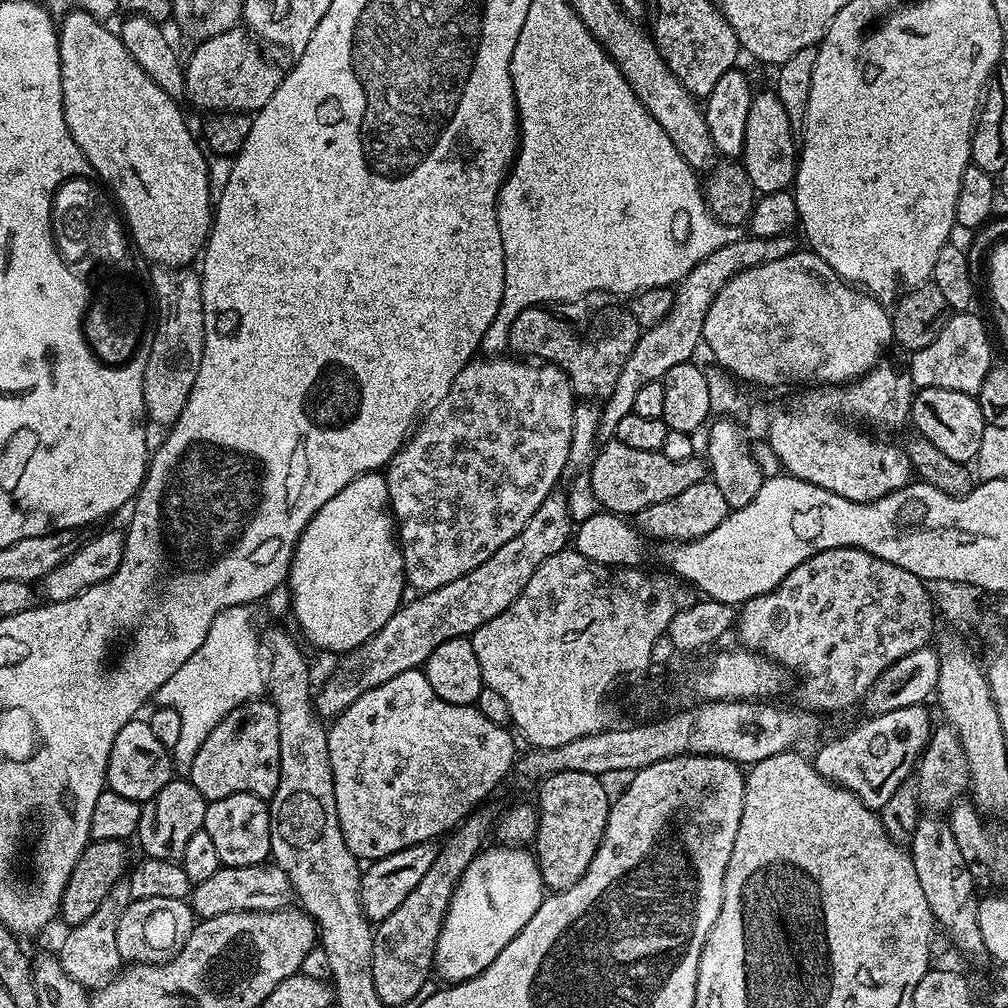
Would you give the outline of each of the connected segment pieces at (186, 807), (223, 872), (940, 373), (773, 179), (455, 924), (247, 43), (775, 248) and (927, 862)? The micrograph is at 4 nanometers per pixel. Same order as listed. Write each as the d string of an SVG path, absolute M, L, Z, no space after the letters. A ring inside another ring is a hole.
M174 778L150 802L150 806L143 809L140 817L138 841L143 855L147 858L159 860L174 860L179 862L186 851L186 842L194 833L201 831L206 818L209 801L192 785L191 779Z
M274 862L238 866L237 868L221 867L214 870L214 875L206 882L198 882L190 893L192 911L200 920L218 918L218 914L235 912L279 912L293 903L294 893L288 875Z
M969 310L949 315L946 326L942 326L934 342L930 342L930 346L922 346L922 350L911 353L912 365L906 368L906 372L912 378L913 389L958 390L971 396L979 393L986 382L986 374L994 367L994 340L990 335L989 325L987 328L974 313L975 311Z
M757 91L746 118L746 142L742 163L757 193L783 192L793 187L798 163L798 136L790 126L790 114L775 91Z
M520 846L495 847L485 847L473 858L470 866L466 866L450 898L448 913L444 915L436 943L434 968L438 976L440 972L441 978L444 979L441 981L459 982L482 974L482 970L486 970L486 966L490 966L490 962L494 962L494 958L498 958L498 954L506 950L506 945L520 933L522 926L526 926L526 922L534 918L538 906L544 900L546 889L535 855Z
M237 26L195 45L192 57L187 57L184 70L184 90L187 103L201 108L204 114L255 114L270 94L280 85L281 69L276 69L260 53L261 45L243 27Z
M789 234L765 240L733 239L706 257L698 266L694 266L694 270L675 285L672 309L656 325L641 331L630 358L626 360L626 366L622 368L622 374L618 376L618 382L614 384L614 390L603 401L600 424L597 426L597 434L601 441L607 442L615 437L618 422L622 422L622 418L626 418L626 414L634 410L634 401L638 399L638 393L642 386L646 386L646 382L663 380L671 368L689 363L695 357L692 355L695 354L696 347L701 347L704 338L704 319L722 286L726 286L726 282L734 279L738 272L745 272L747 268L766 262L781 260L791 252L797 251L798 244L794 237L795 235Z
M921 815L918 828L914 830L910 855L918 874L918 883L922 886L922 894L926 894L926 902L930 902L933 921L948 931L953 946L962 955L972 960L985 959L988 951L986 942L982 942L982 926L978 926L978 884L972 879L966 858L962 858L962 850L958 850L958 842L954 842L954 830L950 830L943 815Z

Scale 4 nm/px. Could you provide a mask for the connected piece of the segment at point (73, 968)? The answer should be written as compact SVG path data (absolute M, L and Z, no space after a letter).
M122 878L113 886L110 894L102 898L102 906L98 906L98 910L94 910L94 914L90 914L86 922L65 931L58 959L62 970L66 970L66 974L83 988L102 988L121 971L122 961L118 954L118 918L122 918L122 910L126 910L126 906L132 900L127 879Z

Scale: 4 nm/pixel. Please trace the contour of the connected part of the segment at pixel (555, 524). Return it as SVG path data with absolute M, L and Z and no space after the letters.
M553 490L542 502L542 506L538 506L538 510L530 514L530 522L526 522L526 526L522 526L522 530L518 530L518 534L514 534L514 538L510 538L506 546L494 550L494 554L490 554L490 558L486 558L482 566L474 566L470 574L462 574L462 578L454 578L454 582L438 590L417 595L417 600L409 599L401 603L400 609L390 618L390 622L386 622L386 626L382 626L382 630L378 630L378 634L374 634L360 648L347 653L341 659L344 661L341 662L340 669L315 693L317 716L335 718L342 715L355 700L366 694L366 690L374 690L374 686L382 686L382 682L390 682L390 678L398 678L398 674L406 674L406 670L423 666L430 654L434 654L434 650L442 646L442 642L450 642L450 638L459 636L471 637L472 633L477 632L486 622L490 622L490 618L498 618L502 610L509 608L522 594L522 590L526 590L526 582L534 578L534 570L538 570L538 566L542 566L546 558L565 551L573 536L574 521L571 510L568 509L568 497L563 491Z

